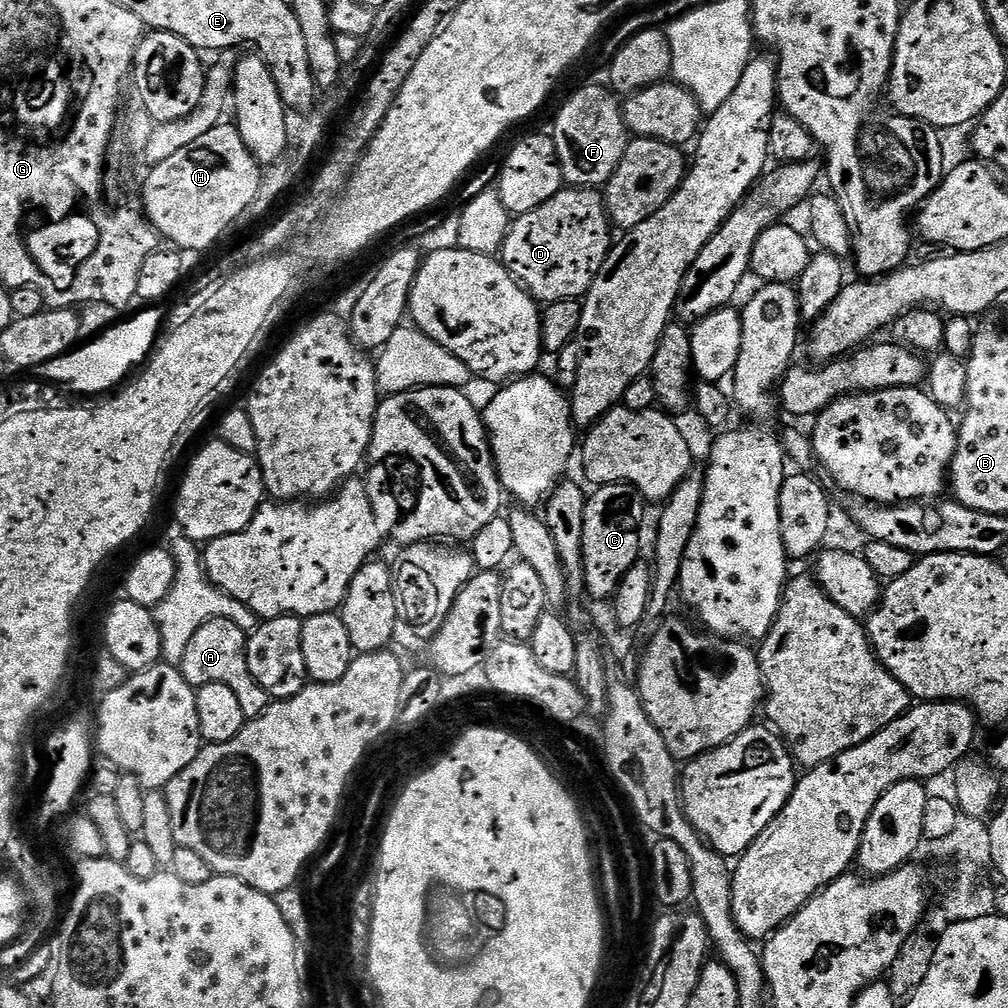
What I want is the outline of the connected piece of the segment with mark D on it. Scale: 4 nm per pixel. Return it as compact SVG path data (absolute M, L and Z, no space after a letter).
M565 186L558 194L554 194L554 198L550 198L550 202L542 202L542 206L515 217L509 223L498 259L507 272L528 289L533 300L544 304L580 300L588 293L602 262L608 257L608 249L614 243L612 232L614 228L608 219L608 211L604 209L603 195L597 189Z

